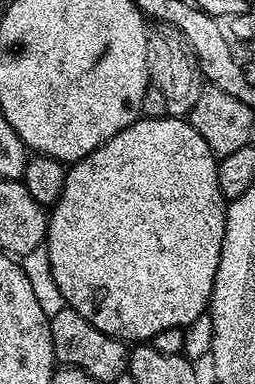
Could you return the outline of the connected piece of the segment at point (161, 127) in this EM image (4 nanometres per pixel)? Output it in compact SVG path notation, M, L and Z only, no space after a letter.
M143 117L134 121L129 127L117 131L113 139L109 139L97 151L85 155L85 159L74 162L65 175L65 187L61 187L61 195L55 205L50 206L47 219L46 247L49 251L49 263L53 267L53 279L57 279L57 288L63 296L66 308L77 311L77 315L85 315L97 331L105 331L105 335L115 337L124 343L147 343L157 335L157 331L166 329L183 329L197 315L208 312L211 303L213 283L217 279L217 263L221 263L221 243L225 239L225 219L228 202L221 195L221 187L217 187L217 158L215 152L197 135L190 120L182 117Z

